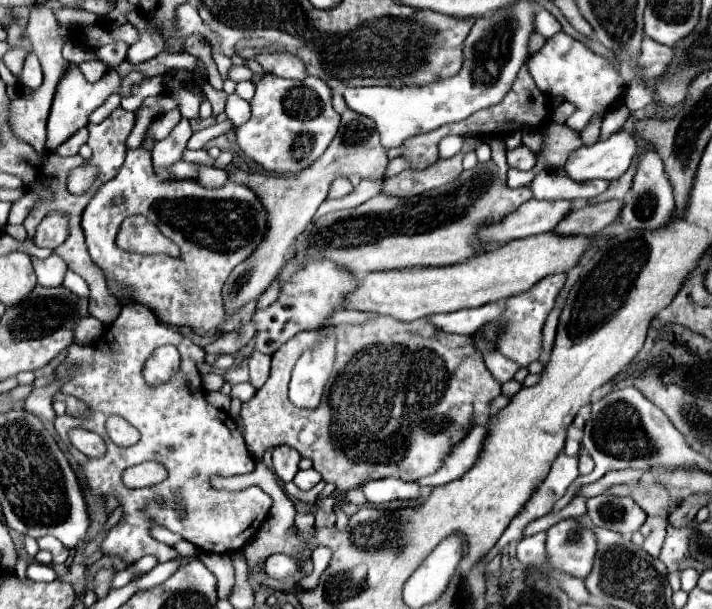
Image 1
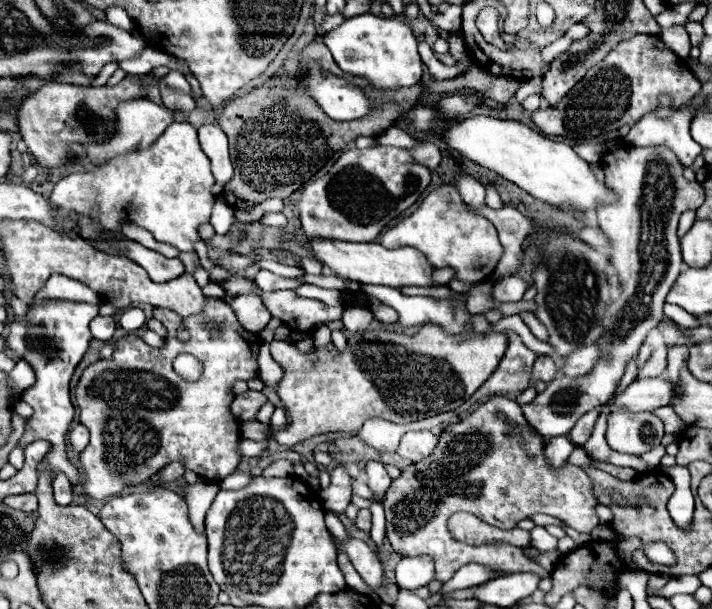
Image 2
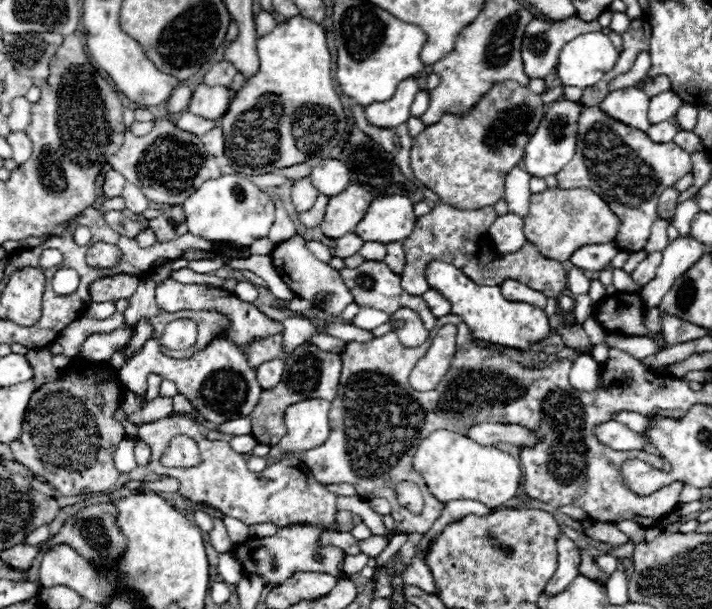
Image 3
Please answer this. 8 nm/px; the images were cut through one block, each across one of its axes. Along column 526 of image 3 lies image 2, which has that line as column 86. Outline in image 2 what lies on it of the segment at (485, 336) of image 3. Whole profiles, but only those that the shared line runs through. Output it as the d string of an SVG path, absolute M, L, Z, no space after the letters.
M52 302L30 306L24 318L18 318L10 324L10 336L6 338L8 346L22 356L36 372L36 384L30 386L22 400L34 408L34 414L28 420L28 430L24 432L20 446L26 446L34 440L46 440L52 444L52 452L46 456L46 462L52 474L64 472L72 484L78 484L80 470L70 464L66 456L64 436L68 434L68 424L74 416L74 406L70 410L70 378L82 360L88 344L92 340L90 320L98 316L98 304L76 304L76 302Z

